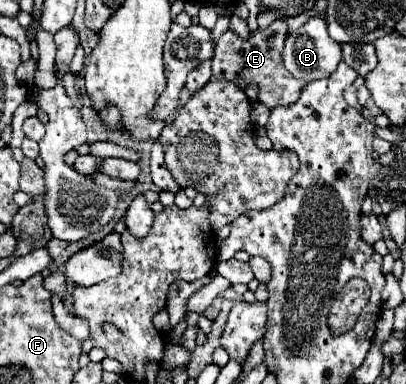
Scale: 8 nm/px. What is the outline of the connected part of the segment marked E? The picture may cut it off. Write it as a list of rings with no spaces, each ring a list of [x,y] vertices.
[[[277,19],[267,29],[251,31],[247,39],[239,37],[233,29],[227,29],[219,41],[215,43],[215,55],[213,55],[213,79],[219,81],[233,81],[239,85],[239,89],[245,91],[249,83],[255,83],[259,87],[257,101],[263,103],[267,109],[279,107],[279,105],[291,105],[299,99],[301,89],[305,87],[303,81],[297,81],[281,63],[281,51],[287,35],[285,21]]]

